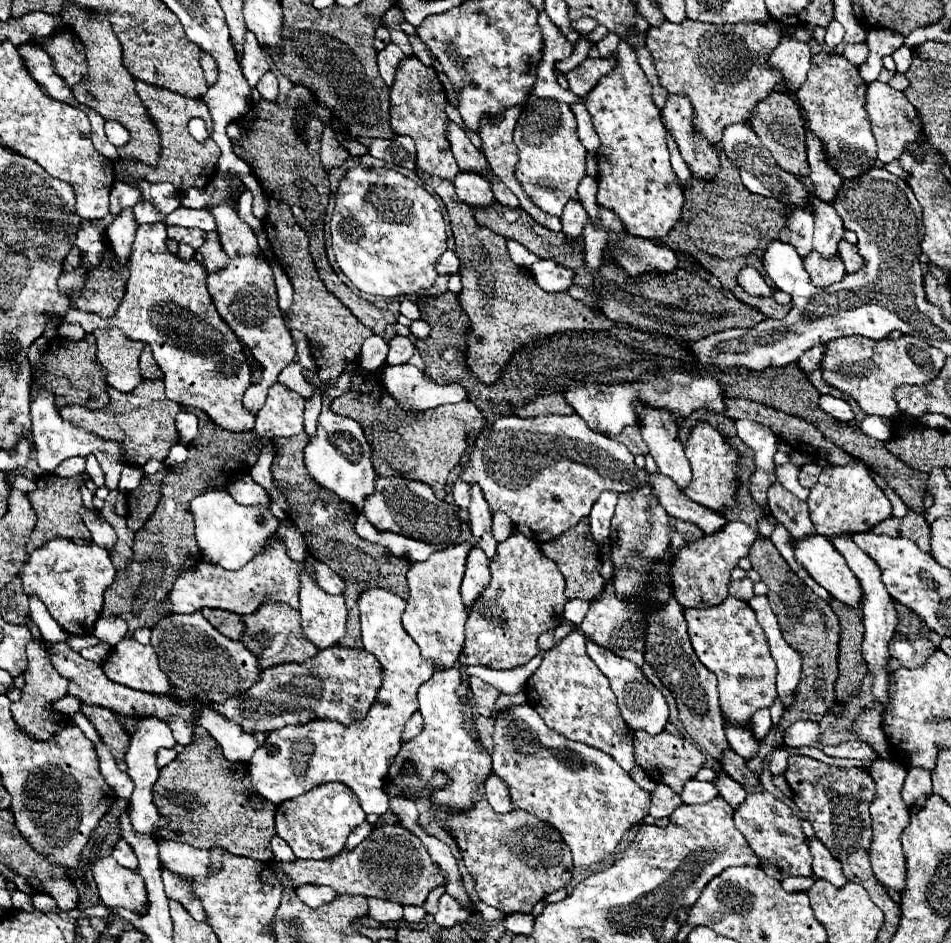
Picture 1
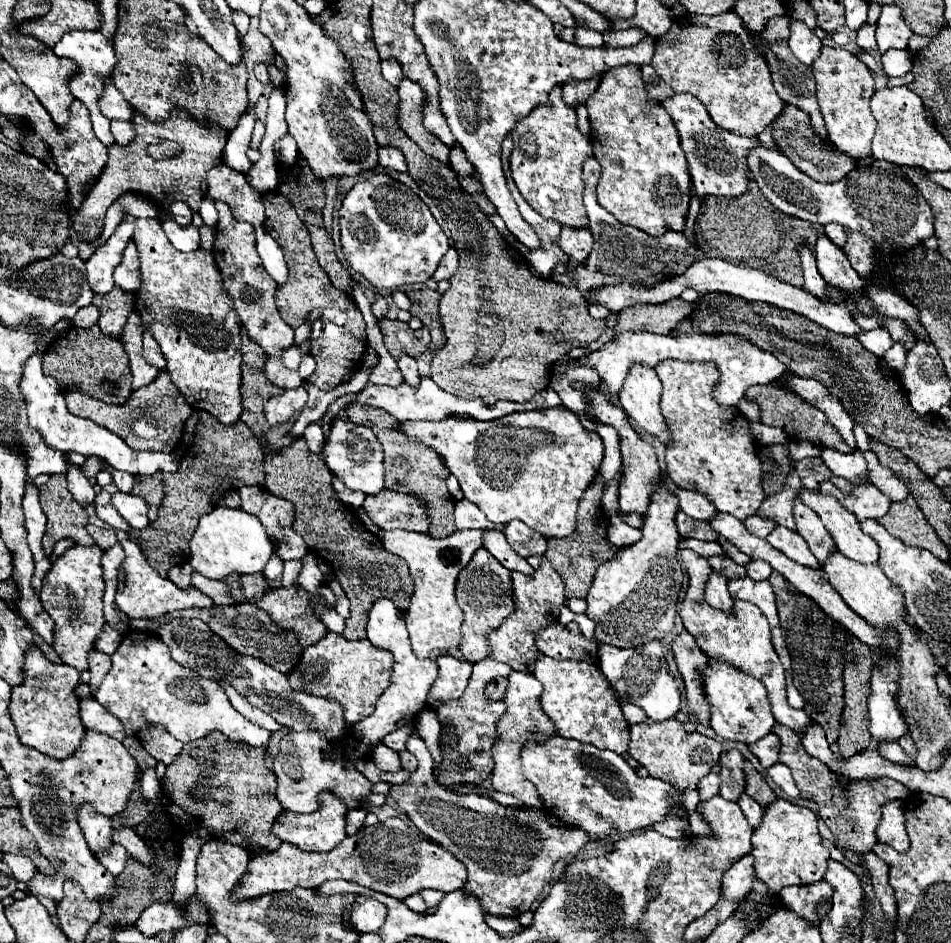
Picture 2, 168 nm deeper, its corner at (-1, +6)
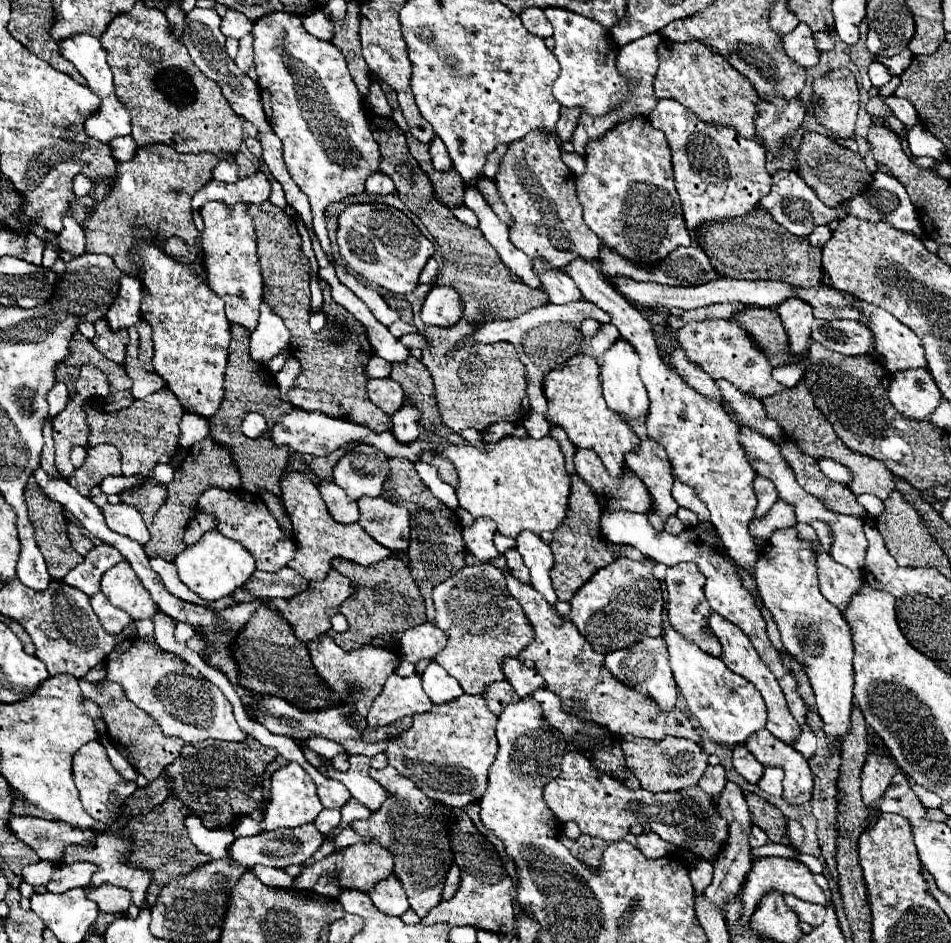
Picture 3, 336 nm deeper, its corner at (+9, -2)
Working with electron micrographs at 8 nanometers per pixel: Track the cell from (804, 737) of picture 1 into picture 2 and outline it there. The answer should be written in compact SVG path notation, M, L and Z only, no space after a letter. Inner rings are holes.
M680 550L680 560L686 568L688 578L688 592L686 598L682 601L682 610L680 618L684 628L694 636L696 644L700 650L712 658L724 660L736 668L740 668L746 674L754 674L758 678L770 696L772 712L776 722L792 728L792 730L802 730L802 726L812 724L812 720L804 714L804 710L794 710L788 706L786 700L786 676L784 676L784 666L776 658L776 652L770 642L770 626L768 620L764 620L764 614L748 604L748 602L736 602L734 604L734 614L726 614L722 610L714 610L706 600L704 600L704 588L708 577L712 571L706 558L696 554L694 550Z

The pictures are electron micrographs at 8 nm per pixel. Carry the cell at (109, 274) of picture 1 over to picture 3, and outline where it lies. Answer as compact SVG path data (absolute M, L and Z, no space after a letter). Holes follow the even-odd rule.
M104 318L96 320L94 326L96 326L96 336L92 338L94 348L100 350L106 358L122 364L124 354L126 354L124 348L126 348L126 342L128 342L128 332L126 330L116 330L114 332Z

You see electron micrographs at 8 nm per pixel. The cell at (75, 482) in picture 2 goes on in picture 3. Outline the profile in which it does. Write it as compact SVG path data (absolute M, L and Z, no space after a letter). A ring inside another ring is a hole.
M46 420L46 426L44 426L44 450L42 450L42 468L46 470L46 474L50 474L52 478L62 478L58 468L56 468L56 462L54 462L54 442L52 442L52 422Z

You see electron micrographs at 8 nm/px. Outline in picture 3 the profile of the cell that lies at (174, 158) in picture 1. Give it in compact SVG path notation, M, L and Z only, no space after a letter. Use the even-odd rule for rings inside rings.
M150 144L150 146L142 146L136 150L134 158L128 162L118 162L116 174L112 176L112 186L108 196L104 196L102 200L96 202L96 206L88 212L86 222L84 222L84 236L86 236L86 252L94 254L94 252L104 252L108 256L114 258L116 266L126 272L130 270L130 274L138 276L136 264L132 260L132 256L128 254L130 246L140 238L136 232L132 232L136 226L146 226L152 234L152 240L156 246L160 246L166 238L170 236L180 236L186 240L190 256L188 258L178 258L180 262L186 264L194 264L196 272L200 274L200 278L206 280L206 274L202 270L202 256L200 256L200 248L196 246L198 240L198 230L192 224L192 206L190 200L192 196L208 182L212 180L212 168L218 164L218 156L214 156L212 152L202 152L202 154L178 154L172 146L166 144Z

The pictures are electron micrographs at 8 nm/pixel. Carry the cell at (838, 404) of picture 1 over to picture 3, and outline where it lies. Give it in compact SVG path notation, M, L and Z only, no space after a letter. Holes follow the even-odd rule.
M702 320L702 322L690 322L682 326L678 332L678 342L686 352L686 358L696 362L704 368L714 380L724 378L732 382L738 390L754 396L754 398L766 398L772 394L778 394L784 390L784 384L776 382L772 378L772 366L768 364L766 356L756 348L756 344L750 340L750 336L738 328L736 324L728 320Z

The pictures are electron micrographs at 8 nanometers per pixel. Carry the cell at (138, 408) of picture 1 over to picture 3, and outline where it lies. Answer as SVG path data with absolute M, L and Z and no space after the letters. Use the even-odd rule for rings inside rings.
M160 388L142 400L134 400L132 406L120 412L98 412L90 406L84 406L86 422L90 428L88 444L112 444L122 454L122 472L124 476L132 476L136 472L150 474L152 466L158 462L170 462L178 452L178 422L184 414L178 398L168 390Z

